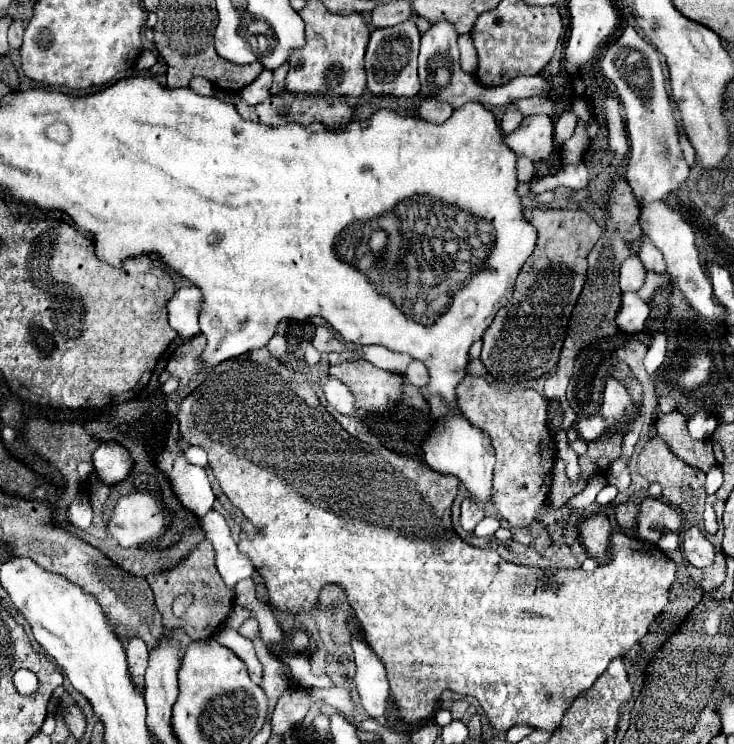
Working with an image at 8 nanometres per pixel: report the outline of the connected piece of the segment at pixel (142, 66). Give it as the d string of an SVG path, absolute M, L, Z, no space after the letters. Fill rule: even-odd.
M144 49L144 51L138 55L138 59L136 59L136 71L146 71L146 69L150 69L154 63L156 63L156 51Z

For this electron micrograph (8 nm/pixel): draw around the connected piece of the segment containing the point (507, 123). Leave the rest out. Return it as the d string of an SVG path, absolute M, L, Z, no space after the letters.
M508 105L508 107L506 107L506 111L504 111L504 117L502 117L500 127L502 127L502 131L504 131L504 133L512 133L512 131L516 131L516 129L518 129L520 121L522 121L522 113L520 113L514 105Z

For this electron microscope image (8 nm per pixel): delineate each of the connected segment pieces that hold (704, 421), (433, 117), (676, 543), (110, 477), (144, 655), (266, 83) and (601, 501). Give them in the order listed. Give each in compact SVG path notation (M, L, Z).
M696 411L688 419L688 431L690 431L692 439L708 439L714 433L716 425L718 425L718 421L708 411Z
M422 99L418 107L418 115L430 123L444 123L452 115L452 107L446 101L438 99Z
M664 533L664 535L660 537L660 541L658 541L658 547L660 547L664 553L670 553L670 551L678 549L678 547L680 547L680 537L678 537L678 533Z
M112 441L102 443L94 451L92 461L98 477L108 485L116 485L122 479L126 479L126 475L132 471L134 465L130 453L124 447L116 447L116 443Z
M132 637L126 643L126 657L128 657L132 679L136 679L136 683L142 687L144 685L144 671L146 671L146 665L148 665L148 647L146 647L146 643L140 637Z
M264 69L256 81L252 81L250 85L246 85L242 91L240 91L240 97L250 103L250 105L256 105L256 103L262 103L264 99L270 97L270 85L272 85L272 73L268 69Z
M606 485L600 493L598 493L598 497L596 497L596 503L598 505L608 505L608 503L612 503L614 501L614 497L618 495L618 489L614 487L614 485Z

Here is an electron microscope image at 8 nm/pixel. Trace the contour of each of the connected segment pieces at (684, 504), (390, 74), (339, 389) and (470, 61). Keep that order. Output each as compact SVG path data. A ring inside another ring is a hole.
M656 435L650 443L646 443L644 451L638 457L638 473L646 477L648 481L656 481L664 489L664 501L678 507L682 511L682 529L688 529L692 525L702 527L704 519L704 501L706 501L706 491L704 491L704 471L686 465L682 459L678 459L672 449L666 445L666 441L660 441Z
M402 21L400 25L394 25L394 27L374 29L366 49L368 89L376 95L414 97L420 91L418 47L420 47L420 33L414 21Z
M322 375L322 377L320 377L320 385L322 385L322 391L324 391L326 401L328 401L336 411L340 411L342 415L356 417L354 395L348 391L348 387L346 387L342 381L332 379L332 377L328 377L328 375Z
M462 35L462 39L460 39L460 65L462 65L464 73L476 77L478 55L476 55L476 49L474 49L470 35Z

